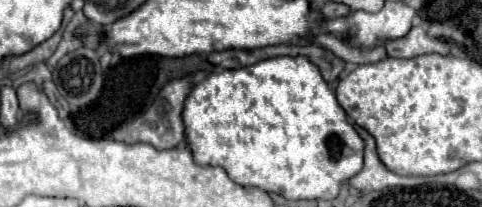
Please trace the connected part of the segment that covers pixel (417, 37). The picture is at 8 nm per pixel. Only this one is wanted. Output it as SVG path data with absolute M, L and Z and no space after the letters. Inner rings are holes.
M413 26L411 32L407 36L401 36L399 40L385 40L383 46L387 50L387 56L393 56L393 58L413 58L421 54L431 54L431 52L437 52L437 54L451 52L451 46L447 42L429 38L425 30L419 26Z

